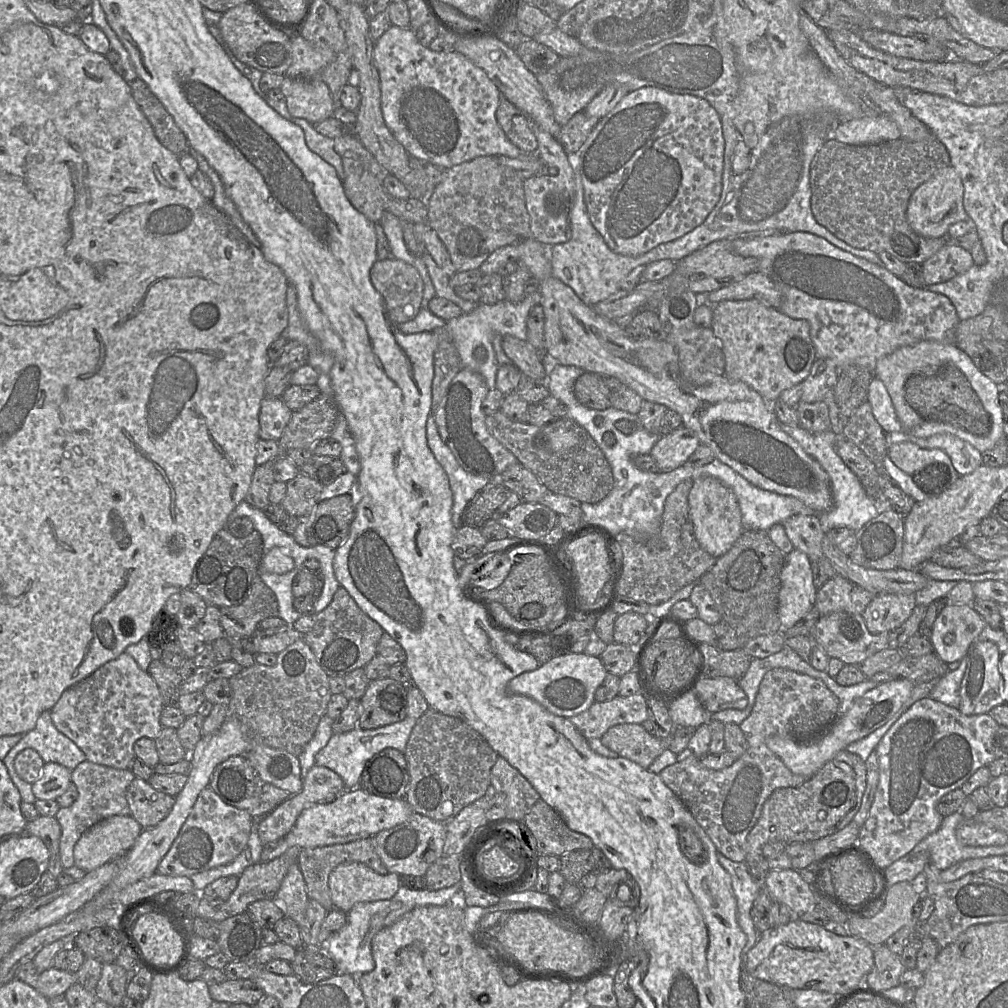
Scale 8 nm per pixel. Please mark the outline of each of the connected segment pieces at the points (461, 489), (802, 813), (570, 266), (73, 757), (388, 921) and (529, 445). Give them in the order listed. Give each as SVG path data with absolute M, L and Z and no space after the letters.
M432 414L426 421L426 438L429 449L448 476L453 494L452 522L456 529L461 528L461 514L465 506L489 483L489 479L475 476L459 465L450 448L442 440Z
M838 752L802 785L774 790L764 802L757 823L746 839L744 862L753 880L764 887L770 868L762 848L768 842L813 842L847 826L858 812L866 788L866 765L856 754Z
M575 165L574 181L575 200L569 213L572 236L567 242L551 246L549 254L553 276L573 289L576 295L591 307L620 290L620 283L634 268L661 259L656 253L659 245L639 256L627 256L613 252L590 220L584 202L581 176Z
M42 712L37 719L35 728L24 734L2 760L22 801L30 804L34 804L36 801L32 786L22 780L14 768L16 756L26 748L37 751L44 763L58 763L71 771L81 762L86 761L83 751L54 726L50 712Z
M461 881L439 890L409 889L400 886L397 893L390 899L373 902L358 902L346 913L345 925L335 932L327 941L326 952L333 959L338 975L361 976L375 968L371 952L371 942L374 935L388 927L412 909L426 905L446 905L455 902L461 894Z
M498 410L487 415L485 422L492 436L550 492L569 496L581 503L595 504L612 490L613 473L603 451L590 434L575 421L562 417L550 424L535 426L527 422L512 421Z

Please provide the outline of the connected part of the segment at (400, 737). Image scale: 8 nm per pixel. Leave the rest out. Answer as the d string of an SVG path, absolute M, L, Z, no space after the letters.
M407 716L400 722L376 729L361 729L356 727L348 732L333 734L327 745L316 754L315 764L336 772L342 778L346 790L354 789L358 787L364 766L372 756L385 748L395 748L404 753L416 722L415 718Z

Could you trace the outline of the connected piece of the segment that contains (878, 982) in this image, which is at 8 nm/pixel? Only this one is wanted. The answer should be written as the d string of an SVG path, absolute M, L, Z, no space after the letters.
M886 944L873 946L874 964L863 983L874 990L884 992L900 984L900 976L906 970L898 954L889 950Z

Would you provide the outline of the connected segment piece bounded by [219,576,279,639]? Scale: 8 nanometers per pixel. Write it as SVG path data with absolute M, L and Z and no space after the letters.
M260 576L254 577L244 601L219 609L220 625L229 639L252 638L262 620L279 615L276 595Z

